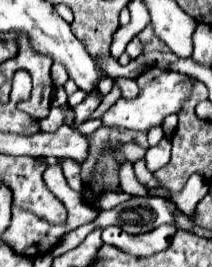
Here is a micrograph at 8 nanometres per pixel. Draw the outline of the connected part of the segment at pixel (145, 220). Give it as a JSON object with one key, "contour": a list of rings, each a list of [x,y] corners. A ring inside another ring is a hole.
{"contour":[[[137,196],[137,198],[131,198],[131,200],[111,208],[111,210],[101,210],[101,212],[105,212],[105,218],[103,218],[105,226],[101,226],[101,228],[117,224],[129,234],[149,232],[149,230],[155,230],[155,228],[159,228],[163,224],[175,224],[175,214],[173,214],[175,206],[171,204],[171,200],[167,200],[163,196]]]}

